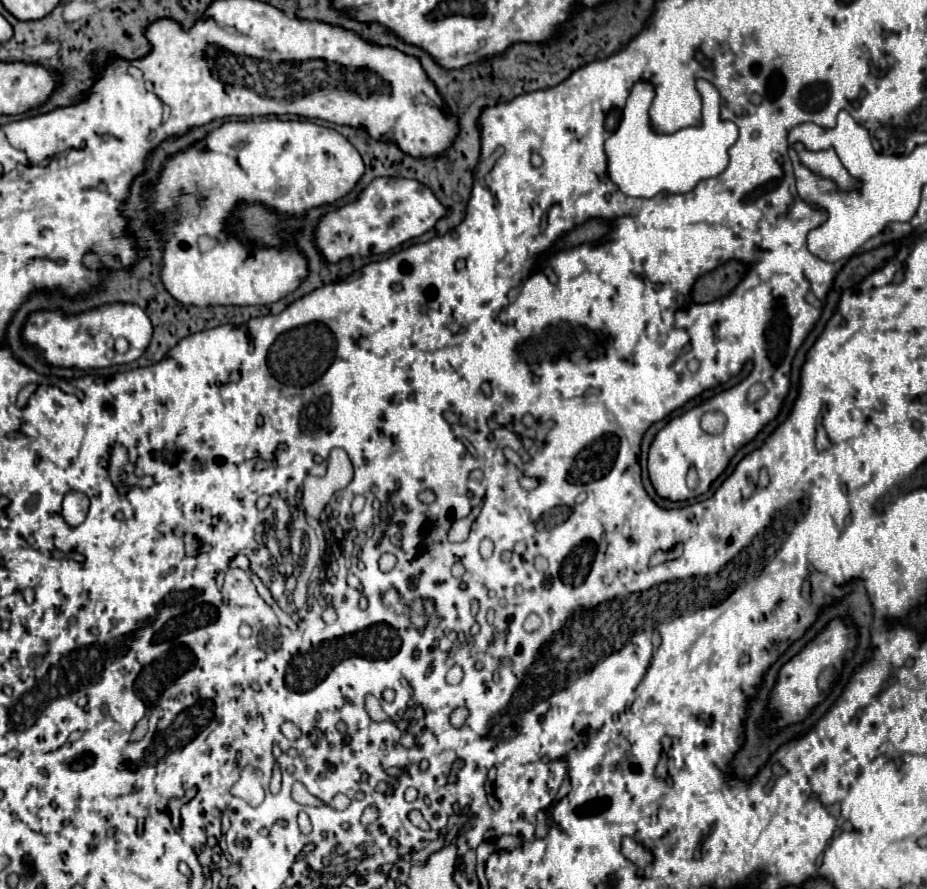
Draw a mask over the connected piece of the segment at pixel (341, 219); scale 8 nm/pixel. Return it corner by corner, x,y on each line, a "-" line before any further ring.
374,178
354,202
326,212
320,218
314,240
324,260
336,264
354,254
372,256
398,248
432,230
442,216
444,206
440,206
438,198
424,184
406,178

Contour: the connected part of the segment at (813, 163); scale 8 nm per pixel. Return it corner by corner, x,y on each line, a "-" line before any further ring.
832,150
818,152
818,154
800,154
800,158
810,170
818,170
822,176
834,178
842,188
852,186
850,174
840,166
840,160
836,158
836,154

